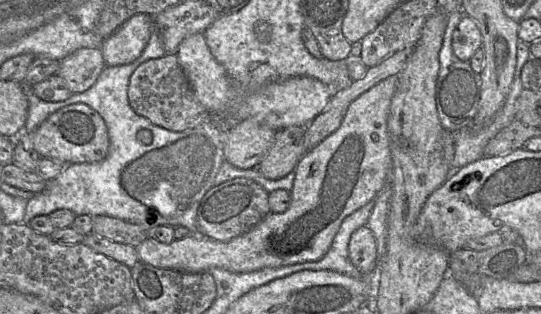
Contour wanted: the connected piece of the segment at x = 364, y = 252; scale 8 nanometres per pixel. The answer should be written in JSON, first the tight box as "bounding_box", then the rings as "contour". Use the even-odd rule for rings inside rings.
{"bounding_box":[349,225,377,274],"contour":[[[367,225],[358,228],[352,234],[349,242],[349,257],[362,274],[371,273],[377,267],[377,242],[373,232]]]}

